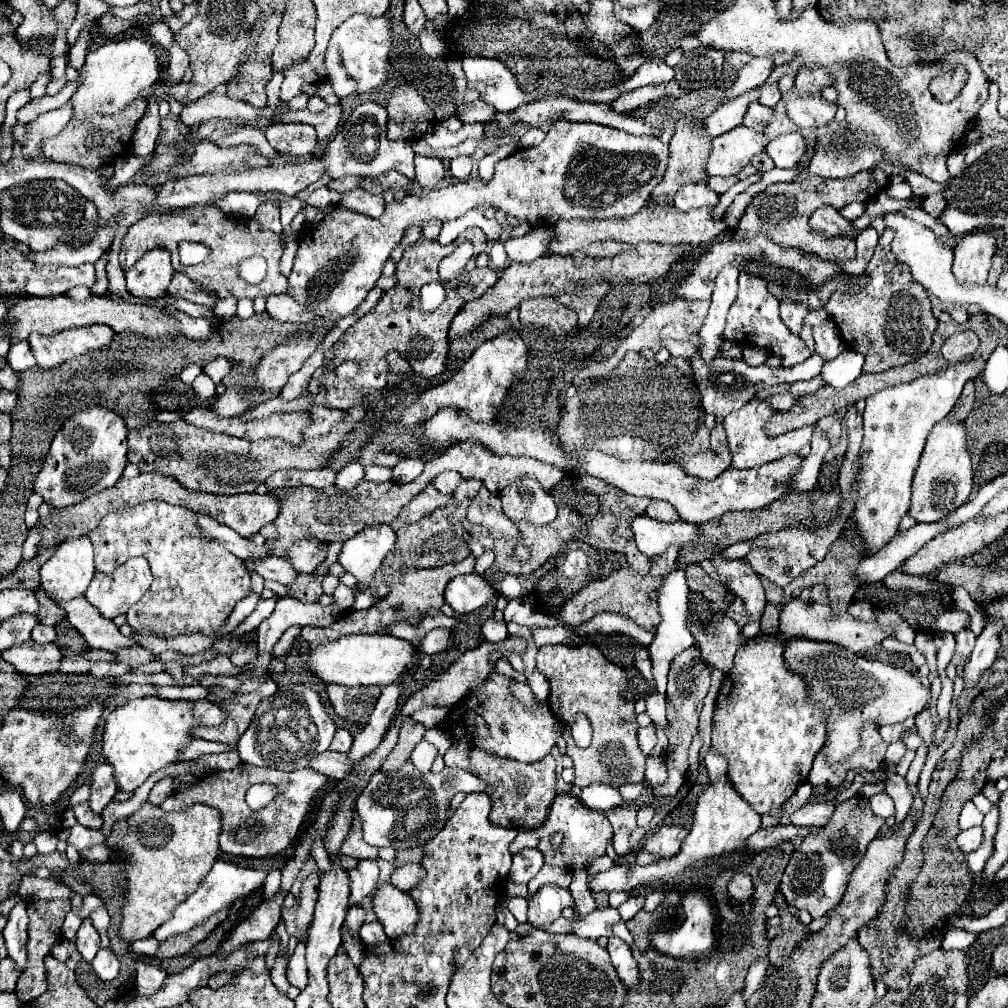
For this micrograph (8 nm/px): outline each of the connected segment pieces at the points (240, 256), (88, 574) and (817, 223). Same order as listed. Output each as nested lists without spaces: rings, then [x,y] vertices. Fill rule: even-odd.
[[[196,205],[188,207],[184,213],[174,215],[152,215],[142,217],[138,223],[134,223],[124,241],[120,251],[120,267],[126,273],[142,255],[146,255],[152,249],[166,249],[172,255],[172,267],[178,273],[188,275],[192,281],[196,281],[204,293],[214,295],[218,299],[224,297],[270,297],[286,293],[288,281],[280,275],[278,263],[280,263],[280,237],[272,231],[262,229],[256,221],[250,219],[236,219],[226,217],[222,211],[216,209],[216,205]],[[180,241],[196,241],[204,243],[210,249],[210,255],[206,261],[184,267],[178,259],[178,243]]]
[[[86,535],[64,539],[56,547],[54,555],[40,567],[42,589],[54,601],[70,601],[74,597],[84,595],[84,591],[88,589],[92,577],[94,577],[94,551],[92,551],[92,543]]]
[[[820,207],[810,217],[810,225],[814,231],[824,235],[850,235],[856,237],[856,229],[852,227],[852,221],[844,219],[834,207]]]

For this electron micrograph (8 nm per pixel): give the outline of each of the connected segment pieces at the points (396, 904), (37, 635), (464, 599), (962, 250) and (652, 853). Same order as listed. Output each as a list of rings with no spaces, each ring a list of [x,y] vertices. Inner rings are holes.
[[[390,883],[380,885],[380,889],[372,895],[372,911],[384,925],[388,937],[400,937],[412,933],[418,921],[414,901],[404,891],[396,889]]]
[[[38,623],[38,625],[32,629],[32,639],[38,641],[38,643],[52,643],[54,637],[56,637],[54,627],[48,627],[48,625]]]
[[[460,575],[454,577],[444,591],[444,601],[460,615],[468,615],[486,603],[492,603],[498,591],[490,587],[480,575]]]
[[[972,231],[954,247],[952,273],[964,283],[986,283],[996,253],[996,237],[990,231]]]
[[[660,825],[642,843],[642,849],[636,855],[638,865],[652,865],[664,857],[672,857],[680,851],[682,841],[686,839],[690,831],[684,827],[672,827],[672,825]]]

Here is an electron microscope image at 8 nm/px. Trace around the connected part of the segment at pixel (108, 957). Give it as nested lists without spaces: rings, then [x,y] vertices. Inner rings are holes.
[[[100,949],[98,955],[92,959],[92,969],[102,981],[112,981],[120,971],[120,961],[110,949]]]

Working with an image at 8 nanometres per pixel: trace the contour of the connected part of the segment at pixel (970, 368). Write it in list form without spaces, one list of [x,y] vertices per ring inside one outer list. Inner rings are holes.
[[[974,357],[960,361],[932,375],[918,377],[896,387],[886,387],[866,397],[864,409],[864,441],[862,441],[862,471],[858,475],[858,499],[854,521],[864,533],[870,553],[882,549],[896,533],[898,523],[910,507],[912,477],[922,457],[926,437],[934,423],[946,417],[962,395],[964,383],[976,379],[986,367],[986,359]]]

